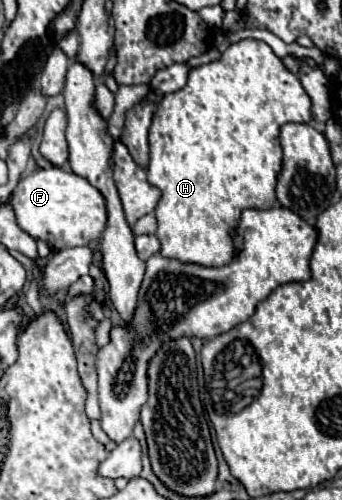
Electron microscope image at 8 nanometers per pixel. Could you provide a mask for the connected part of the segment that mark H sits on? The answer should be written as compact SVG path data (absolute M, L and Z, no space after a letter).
M242 40L236 44L230 44L224 52L222 58L210 64L202 64L198 68L190 70L188 76L188 84L172 94L166 94L162 98L162 102L158 104L154 118L152 118L152 126L150 126L150 164L148 164L148 182L156 188L160 188L162 198L156 206L156 220L158 220L158 240L162 244L162 256L164 258L174 258L182 264L198 264L198 266L226 266L232 262L236 246L234 246L234 232L238 228L240 222L240 214L246 208L272 208L276 204L276 182L278 182L278 174L282 170L282 148L278 142L278 134L280 134L280 126L288 124L288 122L312 122L312 114L310 114L310 100L308 94L304 92L300 80L290 74L282 60L272 52L272 48L266 42L260 40Z

